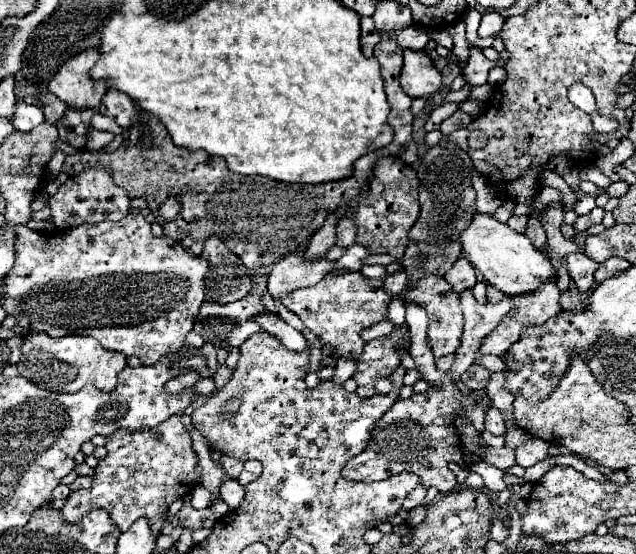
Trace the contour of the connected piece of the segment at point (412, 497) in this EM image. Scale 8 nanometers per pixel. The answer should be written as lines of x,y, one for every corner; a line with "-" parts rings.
418,486
416,490
412,490
412,492
406,496
406,500
404,500
402,508
404,508
404,510
412,510
412,508
420,506
420,502
424,500
424,496
426,496
426,490
424,490
424,486

